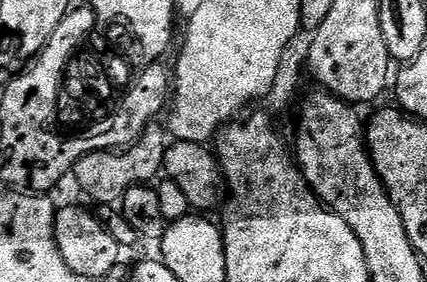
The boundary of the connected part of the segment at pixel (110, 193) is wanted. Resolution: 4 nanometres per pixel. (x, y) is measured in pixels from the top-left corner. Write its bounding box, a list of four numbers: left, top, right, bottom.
[73,121,169,204]

